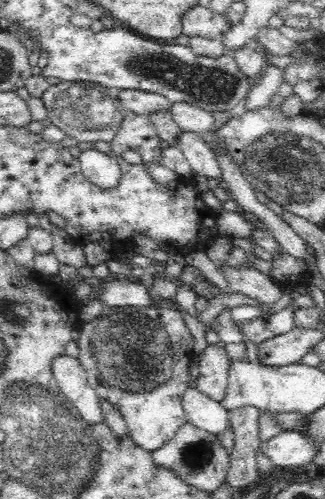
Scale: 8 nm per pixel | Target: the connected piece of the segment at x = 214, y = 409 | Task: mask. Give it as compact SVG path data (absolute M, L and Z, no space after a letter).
M189 387L184 393L182 406L188 422L207 433L218 436L231 426L228 411L220 406L220 402L209 399L196 387Z

